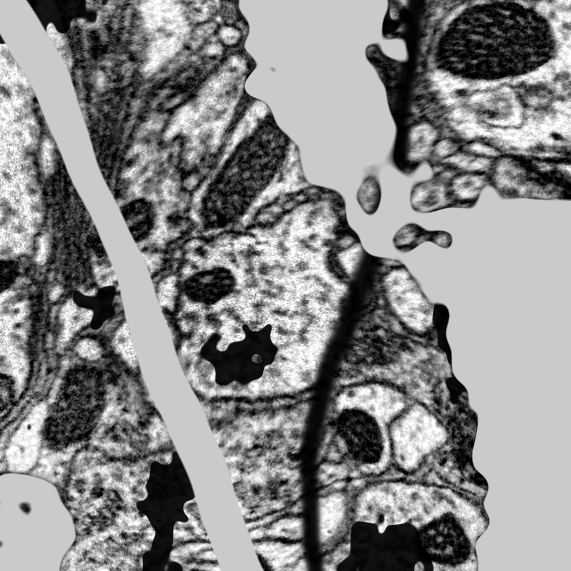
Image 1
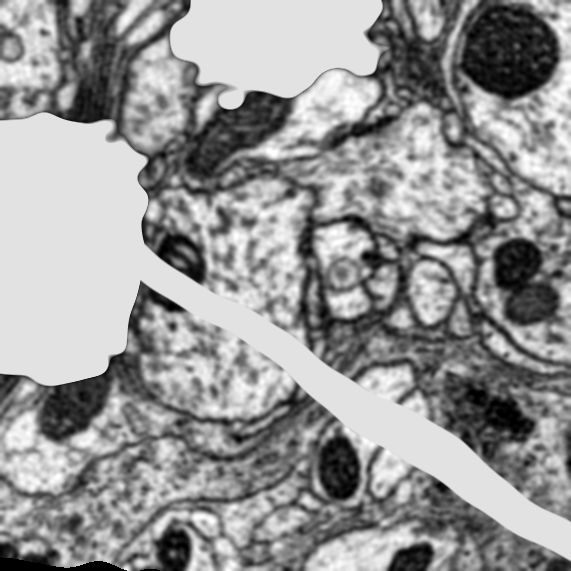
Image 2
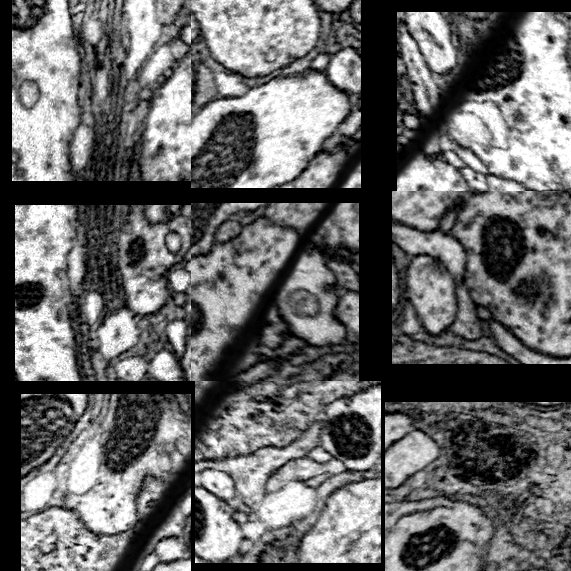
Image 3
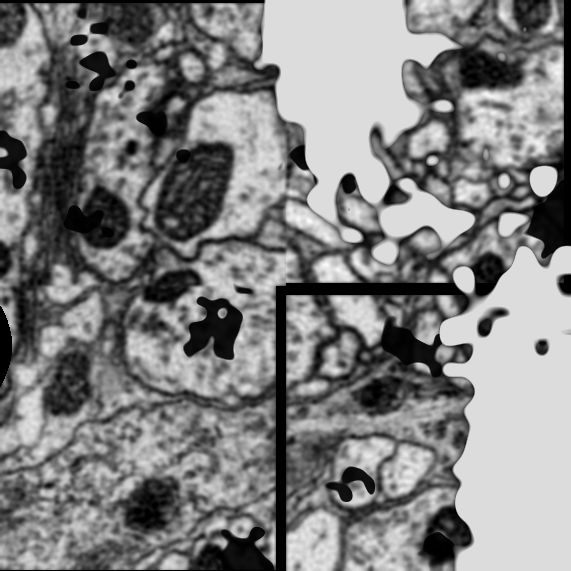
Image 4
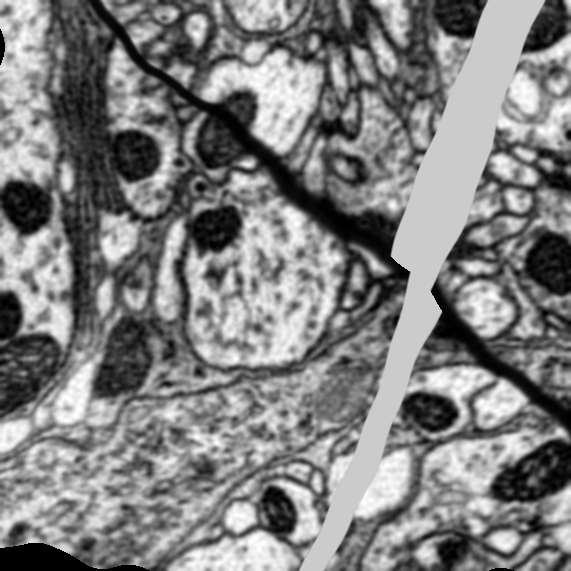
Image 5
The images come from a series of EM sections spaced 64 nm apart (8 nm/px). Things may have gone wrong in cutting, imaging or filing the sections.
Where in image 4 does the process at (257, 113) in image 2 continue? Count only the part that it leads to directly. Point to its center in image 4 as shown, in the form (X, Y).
(237, 157)

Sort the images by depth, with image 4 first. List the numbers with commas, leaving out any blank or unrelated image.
4, 5, 1, 3, 2

